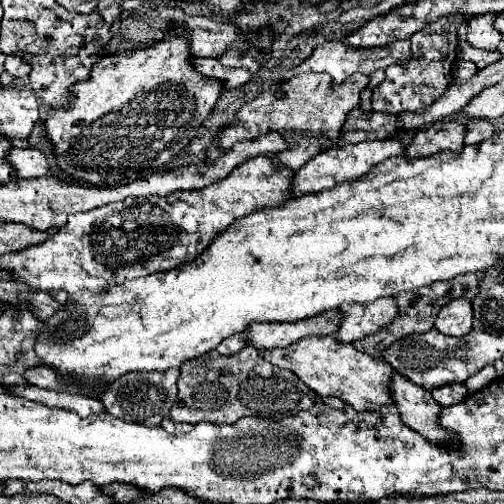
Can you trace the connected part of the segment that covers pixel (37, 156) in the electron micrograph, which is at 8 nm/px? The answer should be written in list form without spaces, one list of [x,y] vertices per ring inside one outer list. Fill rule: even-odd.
[[[8,149],[6,161],[14,165],[12,169],[18,173],[18,177],[44,177],[50,175],[50,167],[46,157],[38,149]]]

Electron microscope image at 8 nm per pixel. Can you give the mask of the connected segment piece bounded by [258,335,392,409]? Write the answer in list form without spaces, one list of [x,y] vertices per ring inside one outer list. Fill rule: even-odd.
[[[334,335],[328,337],[304,337],[290,347],[284,349],[266,349],[258,351],[260,357],[278,365],[282,369],[298,375],[312,391],[320,397],[338,397],[356,409],[378,409],[392,403],[388,379],[392,375],[392,367],[384,361],[372,361],[366,353],[360,353],[350,343],[338,343]]]

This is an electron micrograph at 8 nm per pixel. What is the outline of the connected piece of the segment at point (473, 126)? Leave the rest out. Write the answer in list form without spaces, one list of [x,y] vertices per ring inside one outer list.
[[[470,121],[466,123],[466,133],[464,133],[464,145],[476,145],[488,137],[494,135],[494,125],[488,121]]]

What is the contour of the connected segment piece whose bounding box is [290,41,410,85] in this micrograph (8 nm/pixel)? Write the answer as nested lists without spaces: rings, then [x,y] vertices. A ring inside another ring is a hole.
[[[330,41],[330,43],[320,45],[304,63],[300,63],[296,69],[292,69],[290,75],[320,71],[320,73],[328,73],[332,77],[332,83],[336,85],[336,83],[342,83],[352,73],[370,75],[376,69],[386,69],[390,65],[404,63],[404,61],[408,61],[408,57],[410,57],[410,45],[408,45],[408,41],[394,41],[392,45],[388,45],[388,49],[352,49],[350,45],[344,45],[342,41]]]

